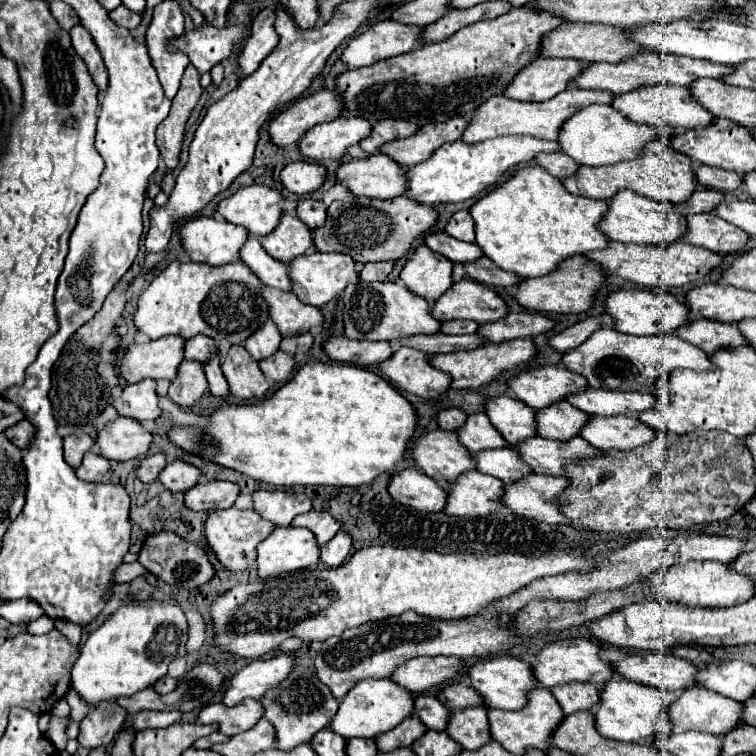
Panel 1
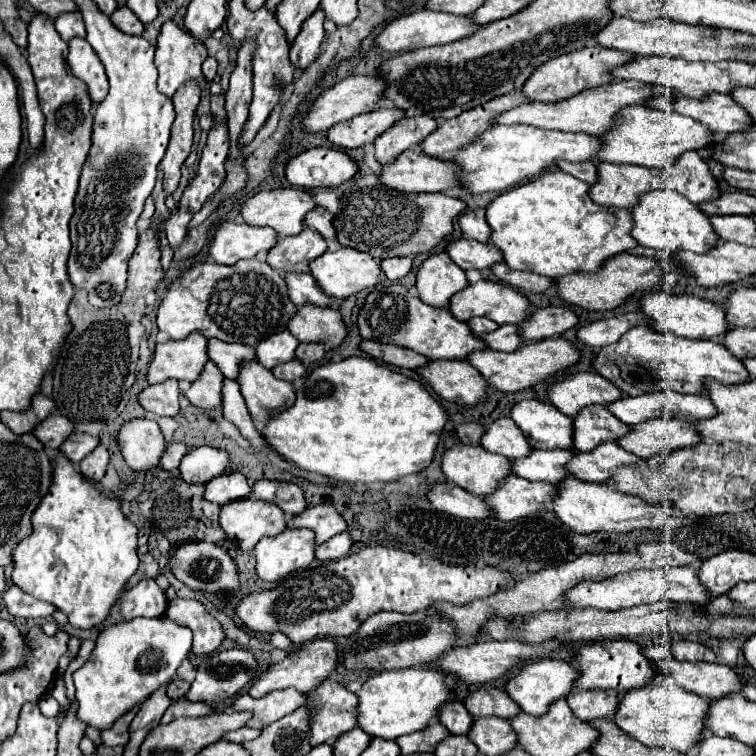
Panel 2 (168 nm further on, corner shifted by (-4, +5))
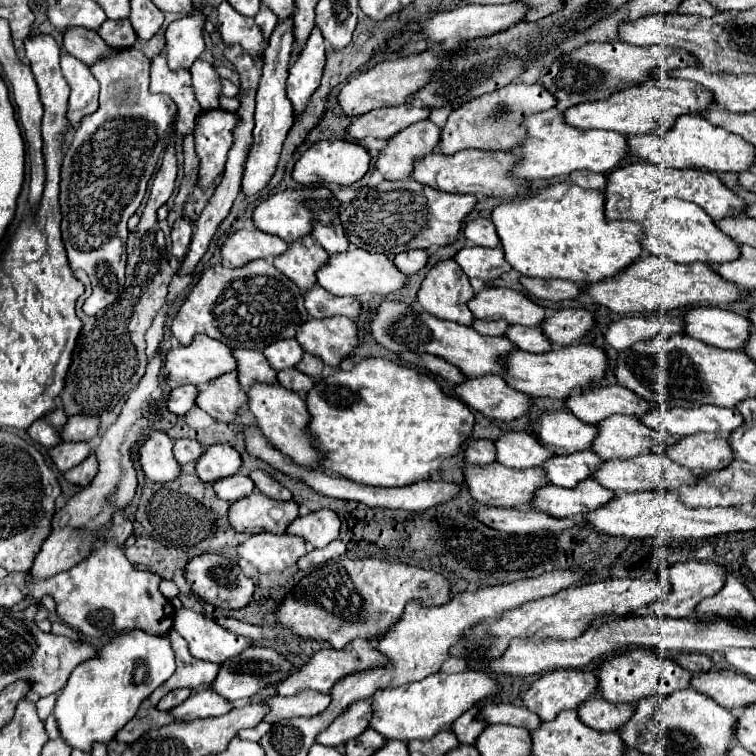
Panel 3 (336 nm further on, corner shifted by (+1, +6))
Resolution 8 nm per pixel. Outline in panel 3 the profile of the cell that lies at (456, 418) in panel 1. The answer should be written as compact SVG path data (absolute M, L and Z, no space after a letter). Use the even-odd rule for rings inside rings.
M487 439L469 441L465 449L465 461L471 465L491 465L495 463L495 443Z

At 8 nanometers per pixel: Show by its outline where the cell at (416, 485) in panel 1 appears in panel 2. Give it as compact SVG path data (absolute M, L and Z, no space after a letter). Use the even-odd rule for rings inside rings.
M436 482L428 492L426 492L428 502L446 514L458 516L458 518L488 518L490 512L484 504L484 498L472 496L460 486L450 486L448 482Z

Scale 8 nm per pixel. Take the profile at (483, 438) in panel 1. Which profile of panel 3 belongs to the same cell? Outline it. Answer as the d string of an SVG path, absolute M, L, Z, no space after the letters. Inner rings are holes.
M505 433L497 443L497 461L511 469L529 469L541 467L551 453L545 445L541 445L533 435L527 433Z

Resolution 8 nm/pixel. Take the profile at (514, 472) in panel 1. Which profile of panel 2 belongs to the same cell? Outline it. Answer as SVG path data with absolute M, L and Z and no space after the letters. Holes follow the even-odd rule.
M532 450L528 458L512 460L512 474L526 480L542 480L556 484L558 480L570 476L564 464L572 458L568 450Z

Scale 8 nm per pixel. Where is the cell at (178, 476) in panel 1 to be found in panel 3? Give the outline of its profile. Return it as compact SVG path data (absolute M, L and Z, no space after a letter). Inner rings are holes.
M211 445L197 461L197 473L203 481L219 481L221 477L231 477L241 469L241 455L229 445Z

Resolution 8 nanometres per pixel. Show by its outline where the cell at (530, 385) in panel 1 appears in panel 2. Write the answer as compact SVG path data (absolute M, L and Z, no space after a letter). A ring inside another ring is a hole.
M578 372L548 384L548 400L566 416L574 416L588 404L608 404L622 396L622 392L596 372Z

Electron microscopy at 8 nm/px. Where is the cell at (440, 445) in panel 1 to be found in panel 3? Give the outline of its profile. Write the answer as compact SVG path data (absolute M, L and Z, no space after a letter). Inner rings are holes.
M499 463L493 465L465 465L465 485L469 487L473 499L479 505L487 505L487 507L503 507L503 509L523 509L529 507L533 503L535 491L541 489L543 485L549 485L545 479L543 469L525 469L525 471L517 471Z

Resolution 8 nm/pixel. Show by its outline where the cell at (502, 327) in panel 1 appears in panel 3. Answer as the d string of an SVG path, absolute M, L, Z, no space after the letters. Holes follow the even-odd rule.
M561 309L545 319L541 327L553 345L567 347L583 339L595 327L595 317L587 309Z

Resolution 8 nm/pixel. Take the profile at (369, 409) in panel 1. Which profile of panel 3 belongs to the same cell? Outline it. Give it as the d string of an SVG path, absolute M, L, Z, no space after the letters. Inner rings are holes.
M379 357L365 359L351 371L339 369L327 379L315 383L307 393L307 407L311 413L309 433L315 437L323 453L327 453L323 467L351 481L377 487L405 487L429 479L433 471L441 469L441 463L447 457L461 451L471 437L475 423L473 411L461 399L443 393L433 377Z

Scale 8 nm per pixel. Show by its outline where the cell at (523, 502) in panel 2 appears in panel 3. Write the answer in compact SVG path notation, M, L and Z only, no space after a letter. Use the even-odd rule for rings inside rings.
M587 479L573 489L547 485L535 493L533 507L553 517L583 517L615 499L615 491L605 489L595 479Z

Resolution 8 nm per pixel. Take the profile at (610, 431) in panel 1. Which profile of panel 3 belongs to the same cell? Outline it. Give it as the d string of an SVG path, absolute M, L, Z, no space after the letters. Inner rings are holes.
M697 433L683 437L677 445L667 447L665 453L679 465L697 471L719 471L735 461L735 453L727 439L715 433Z

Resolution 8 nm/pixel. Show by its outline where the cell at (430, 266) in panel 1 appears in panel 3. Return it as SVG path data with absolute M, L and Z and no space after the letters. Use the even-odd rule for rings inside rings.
M447 259L439 261L427 273L417 293L417 301L427 313L439 319L447 319L459 325L473 325L475 317L467 307L471 295L475 293L469 277L453 259Z

